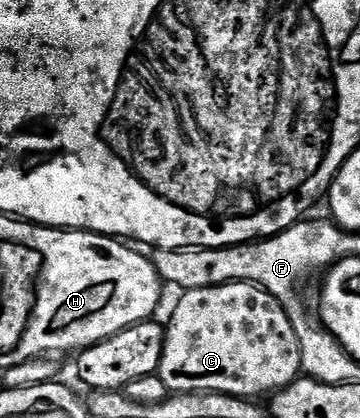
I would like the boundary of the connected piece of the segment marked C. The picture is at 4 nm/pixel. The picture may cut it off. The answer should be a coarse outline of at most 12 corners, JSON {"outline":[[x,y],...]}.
{"outline":[[256,283],[180,296],[166,392],[252,400],[302,374],[289,312]]}

